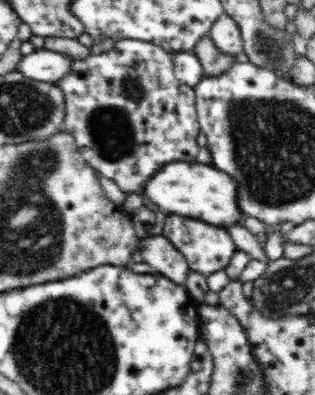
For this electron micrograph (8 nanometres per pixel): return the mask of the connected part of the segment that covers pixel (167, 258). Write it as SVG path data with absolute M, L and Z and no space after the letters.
M162 234L140 239L138 253L151 265L155 274L167 277L173 284L185 287L190 273L186 258Z

